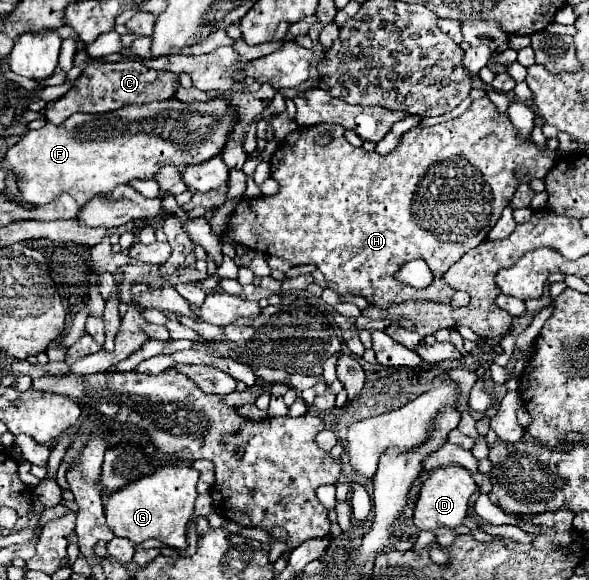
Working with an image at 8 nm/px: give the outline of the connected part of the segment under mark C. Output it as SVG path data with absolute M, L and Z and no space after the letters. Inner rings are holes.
M90 63L74 81L72 89L46 105L46 119L50 123L64 123L74 113L108 113L126 105L146 105L174 95L176 75L168 71L154 71L142 63Z

